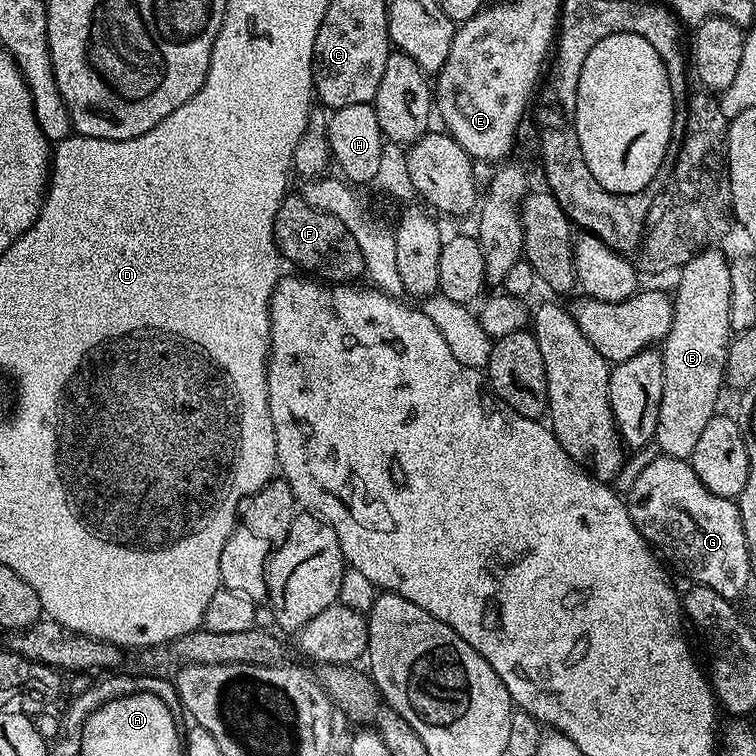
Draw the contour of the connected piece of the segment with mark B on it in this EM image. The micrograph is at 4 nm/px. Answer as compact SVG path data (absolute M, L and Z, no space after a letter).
M709 246L690 262L679 269L680 281L676 284L672 307L672 328L662 342L662 402L658 406L658 426L656 427L655 447L663 455L679 460L688 460L694 454L694 446L701 436L706 422L717 415L716 403L720 400L720 387L725 387L724 371L728 357L728 345L734 339L731 328L731 282L730 266L719 247Z

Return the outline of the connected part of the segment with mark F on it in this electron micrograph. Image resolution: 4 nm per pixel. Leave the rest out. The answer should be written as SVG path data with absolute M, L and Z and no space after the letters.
M298 194L283 200L275 215L275 242L281 257L327 283L353 283L365 275L365 258L357 239L341 219L326 211L319 211Z

